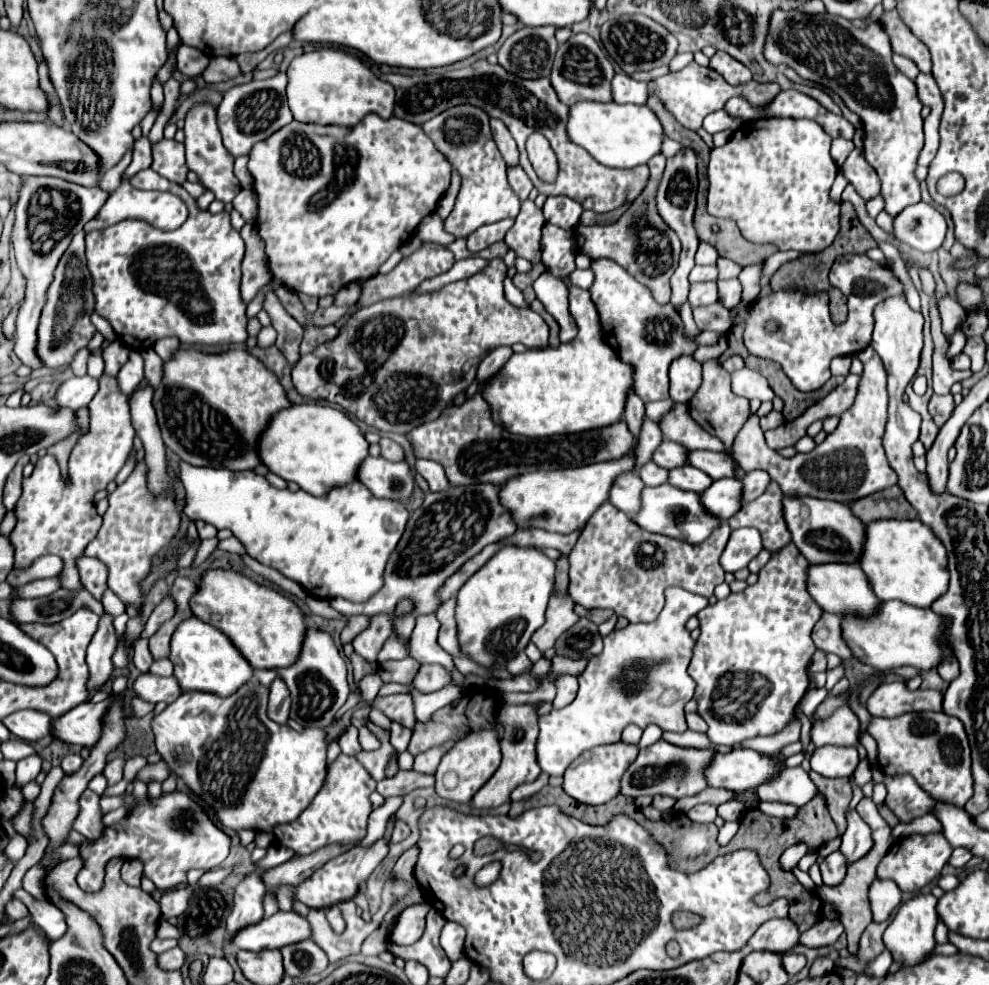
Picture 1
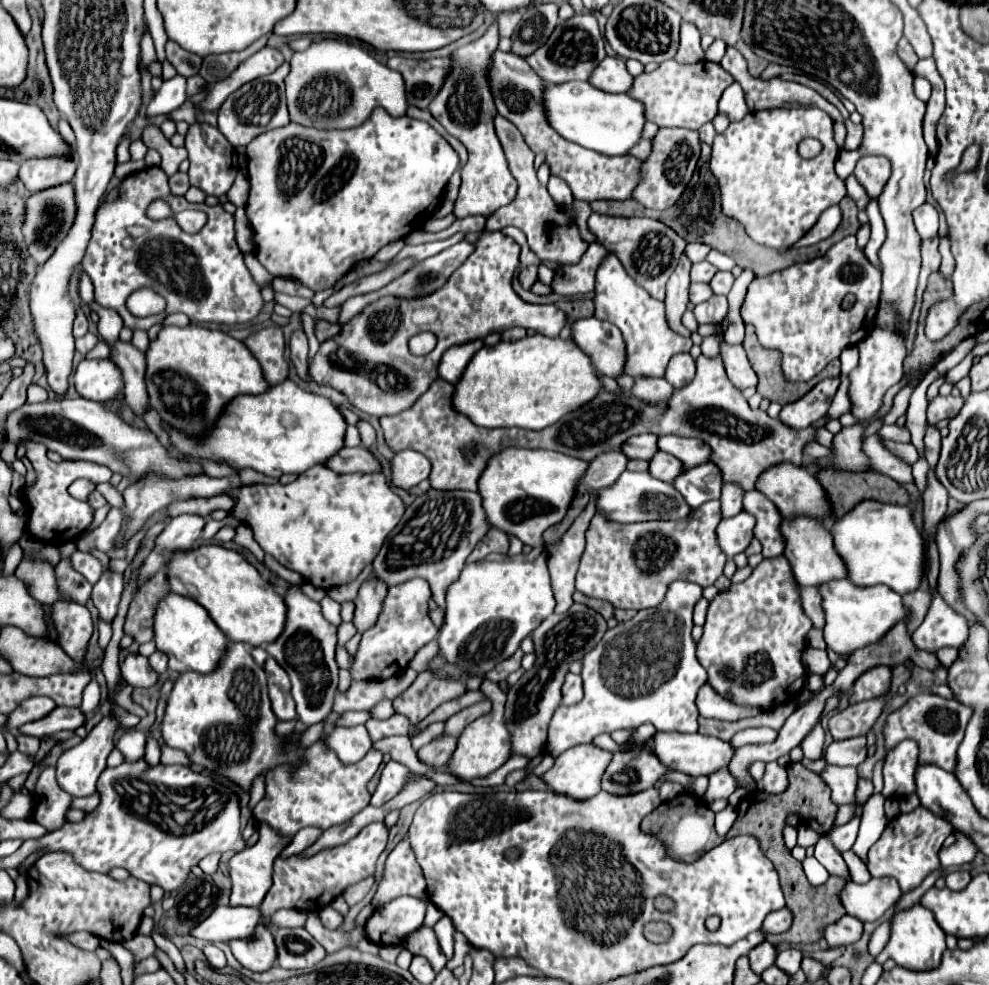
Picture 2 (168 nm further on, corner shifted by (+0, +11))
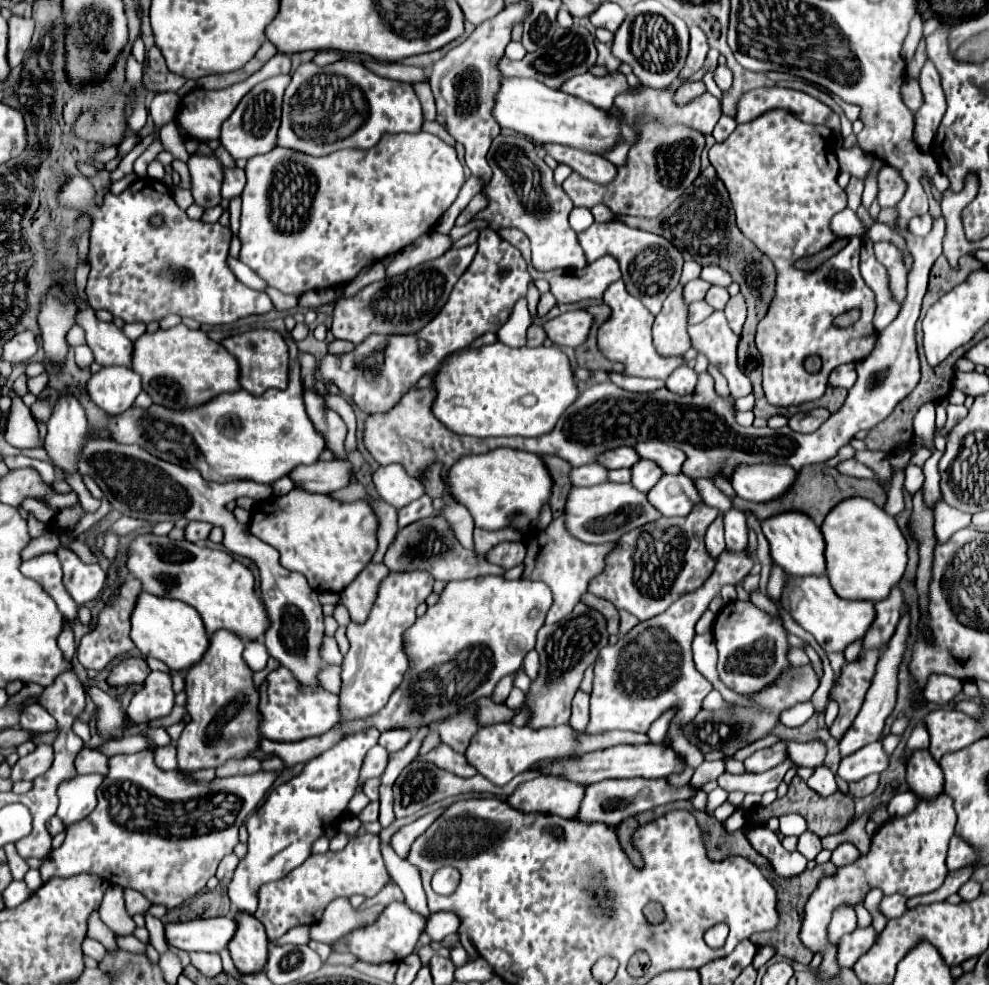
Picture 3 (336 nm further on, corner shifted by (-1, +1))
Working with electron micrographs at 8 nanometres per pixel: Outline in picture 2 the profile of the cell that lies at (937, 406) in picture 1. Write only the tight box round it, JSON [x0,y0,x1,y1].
[928,395,964,425]

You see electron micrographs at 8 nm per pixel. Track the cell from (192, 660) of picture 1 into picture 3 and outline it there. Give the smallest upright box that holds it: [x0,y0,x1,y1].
[129,593,209,671]

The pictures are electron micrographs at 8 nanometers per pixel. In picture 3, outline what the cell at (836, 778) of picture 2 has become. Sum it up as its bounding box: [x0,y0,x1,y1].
[807,765,839,797]

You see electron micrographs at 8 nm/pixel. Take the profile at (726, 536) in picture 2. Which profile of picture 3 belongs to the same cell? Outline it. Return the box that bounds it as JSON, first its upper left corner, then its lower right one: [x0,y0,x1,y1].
[721,509,747,551]

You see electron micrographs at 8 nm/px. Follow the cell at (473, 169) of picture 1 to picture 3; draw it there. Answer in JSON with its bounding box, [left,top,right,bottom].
[429,1,531,183]

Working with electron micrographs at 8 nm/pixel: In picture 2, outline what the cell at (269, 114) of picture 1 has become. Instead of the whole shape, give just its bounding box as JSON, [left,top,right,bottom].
[218,63,290,147]

